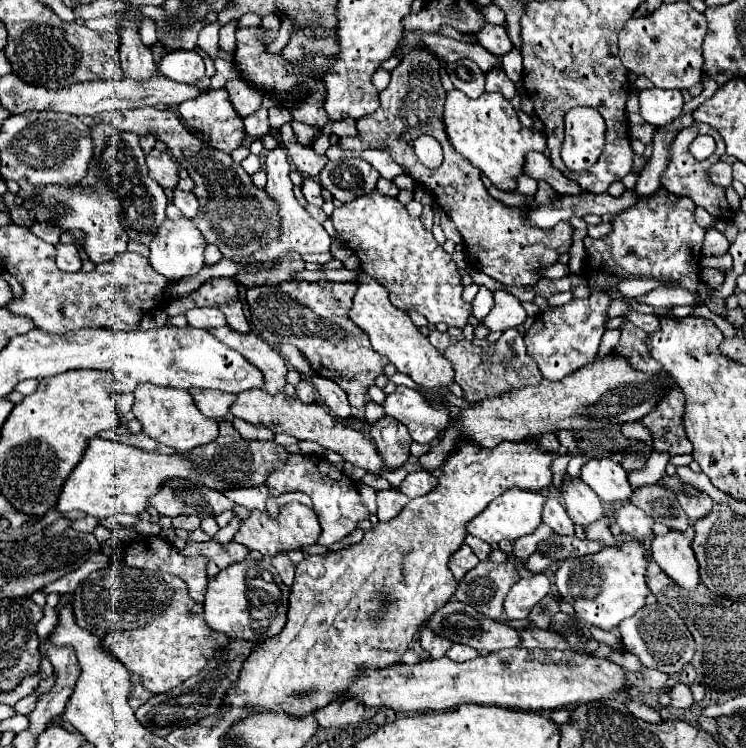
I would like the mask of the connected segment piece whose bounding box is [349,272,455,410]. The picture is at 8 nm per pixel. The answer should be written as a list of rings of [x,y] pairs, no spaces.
[[[361,272],[357,278],[363,286],[359,286],[355,298],[353,298],[353,308],[349,318],[353,322],[357,322],[359,328],[363,328],[369,334],[371,346],[375,348],[375,352],[379,352],[381,356],[389,358],[389,362],[401,372],[413,378],[413,382],[417,382],[421,386],[421,394],[439,410],[451,410],[447,398],[445,398],[445,388],[449,388],[455,378],[453,378],[453,368],[451,364],[443,358],[441,352],[437,352],[431,342],[427,340],[427,336],[423,336],[419,332],[419,328],[411,322],[411,318],[407,316],[407,312],[395,308],[389,302],[389,294],[387,290],[369,274]]]

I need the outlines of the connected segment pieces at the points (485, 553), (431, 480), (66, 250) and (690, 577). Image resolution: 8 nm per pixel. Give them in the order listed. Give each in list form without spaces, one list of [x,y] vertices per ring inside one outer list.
[[[471,534],[465,538],[465,544],[471,546],[471,550],[475,552],[475,556],[479,556],[479,560],[483,560],[483,562],[489,560],[489,556],[491,556],[491,546],[489,546],[489,544],[485,544],[483,540],[477,540],[477,538],[471,536]]]
[[[415,470],[405,476],[405,480],[399,484],[399,490],[409,498],[417,498],[429,494],[435,486],[437,486],[437,478],[431,472]]]
[[[55,244],[57,248],[57,268],[65,272],[79,272],[81,270],[81,256],[73,244]]]
[[[669,532],[667,536],[655,536],[651,542],[653,560],[659,568],[681,588],[693,592],[699,586],[699,568],[691,542],[681,532]]]

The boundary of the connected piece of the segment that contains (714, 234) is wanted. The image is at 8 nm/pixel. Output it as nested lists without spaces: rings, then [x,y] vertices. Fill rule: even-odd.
[[[707,228],[701,254],[705,254],[705,256],[723,256],[727,252],[729,252],[729,240],[719,230]]]

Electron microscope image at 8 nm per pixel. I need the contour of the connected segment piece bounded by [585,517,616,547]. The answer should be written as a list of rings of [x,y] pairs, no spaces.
[[[606,517],[589,524],[585,528],[585,533],[586,538],[589,540],[601,540],[606,546],[616,546],[616,540],[609,529],[609,523]]]

